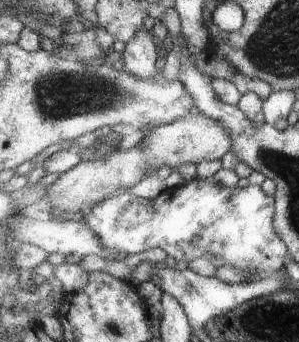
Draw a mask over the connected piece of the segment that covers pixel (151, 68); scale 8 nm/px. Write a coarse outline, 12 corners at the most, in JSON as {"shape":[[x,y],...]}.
{"shape":[[145,28],[125,45],[124,68],[156,75],[158,42]]}

